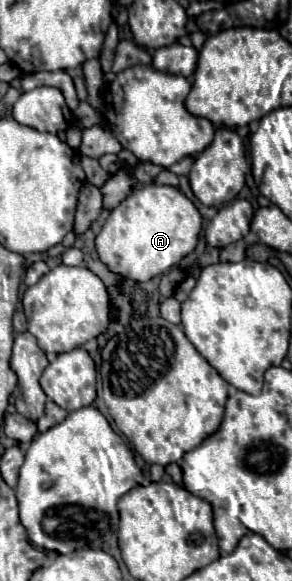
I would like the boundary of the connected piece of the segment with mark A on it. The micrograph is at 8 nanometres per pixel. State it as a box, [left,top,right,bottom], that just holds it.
[97,185,201,281]

